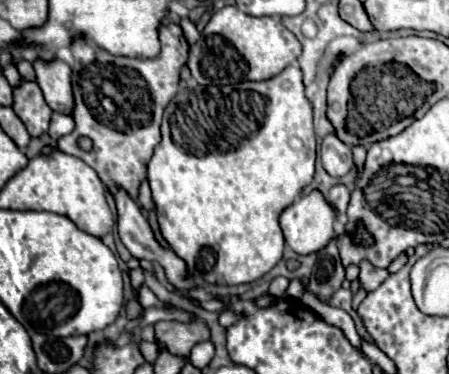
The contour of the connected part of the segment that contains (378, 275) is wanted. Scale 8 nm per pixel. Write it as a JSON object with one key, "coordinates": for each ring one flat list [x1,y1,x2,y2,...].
{"coordinates":[[366,260,360,264,360,282,362,282,364,290,368,290,368,292,376,290,386,278,388,278,388,270,378,270]]}

